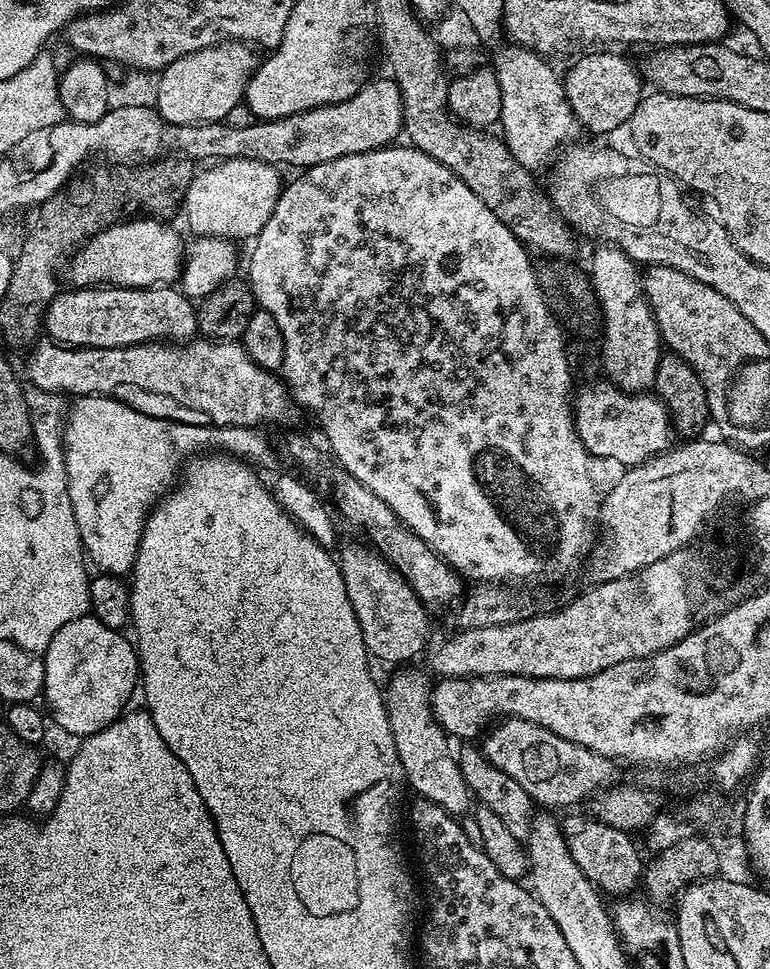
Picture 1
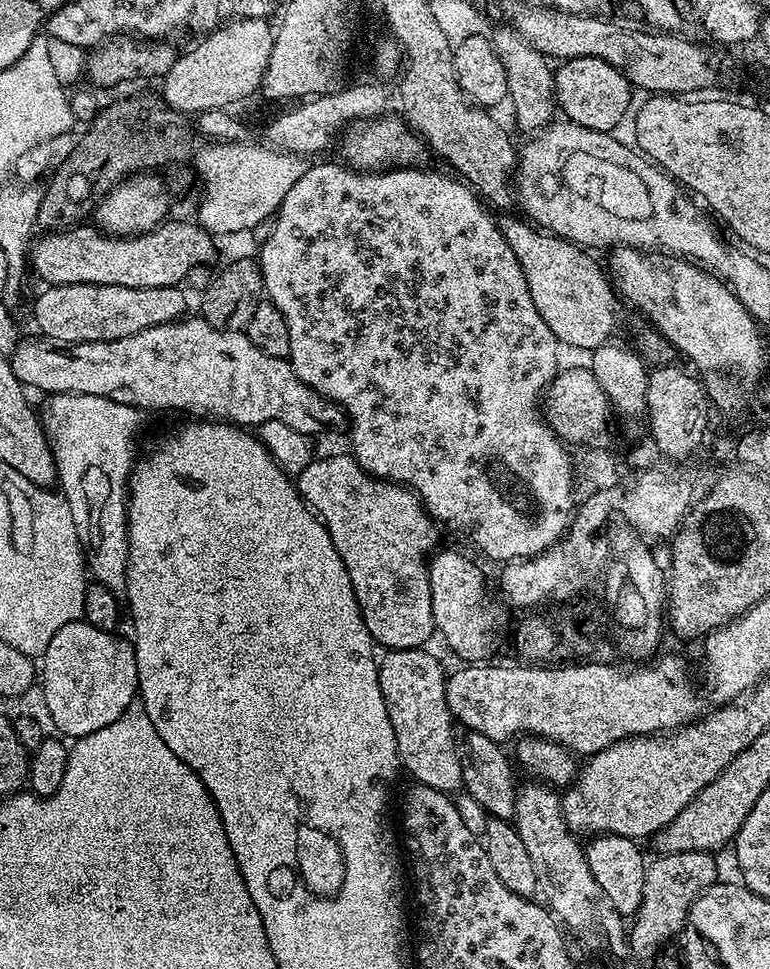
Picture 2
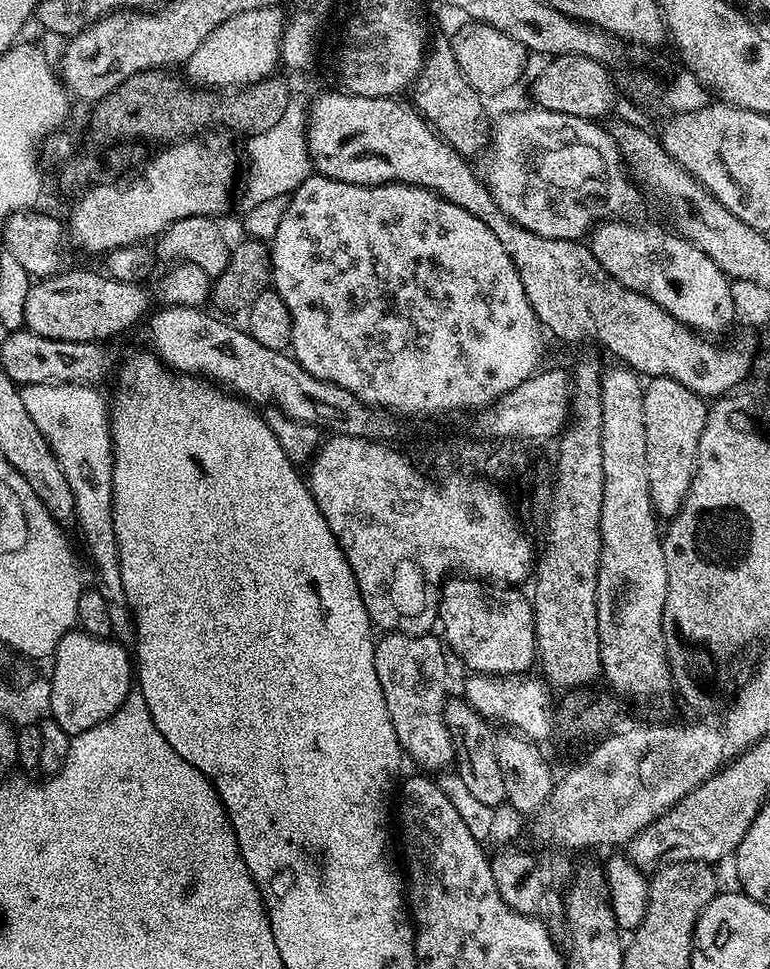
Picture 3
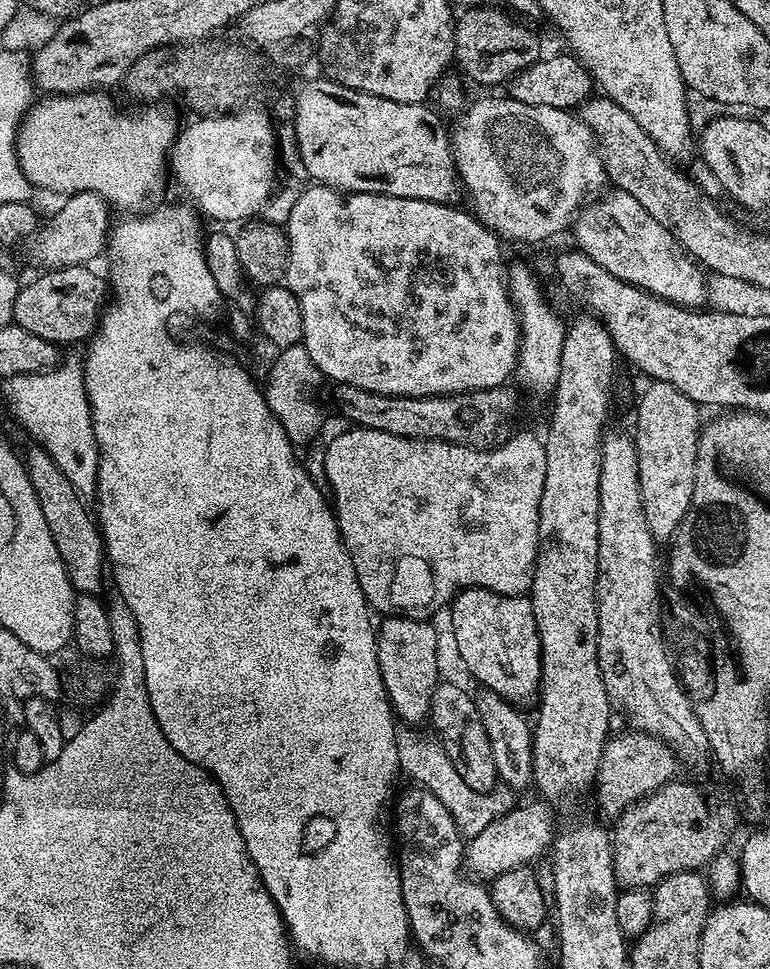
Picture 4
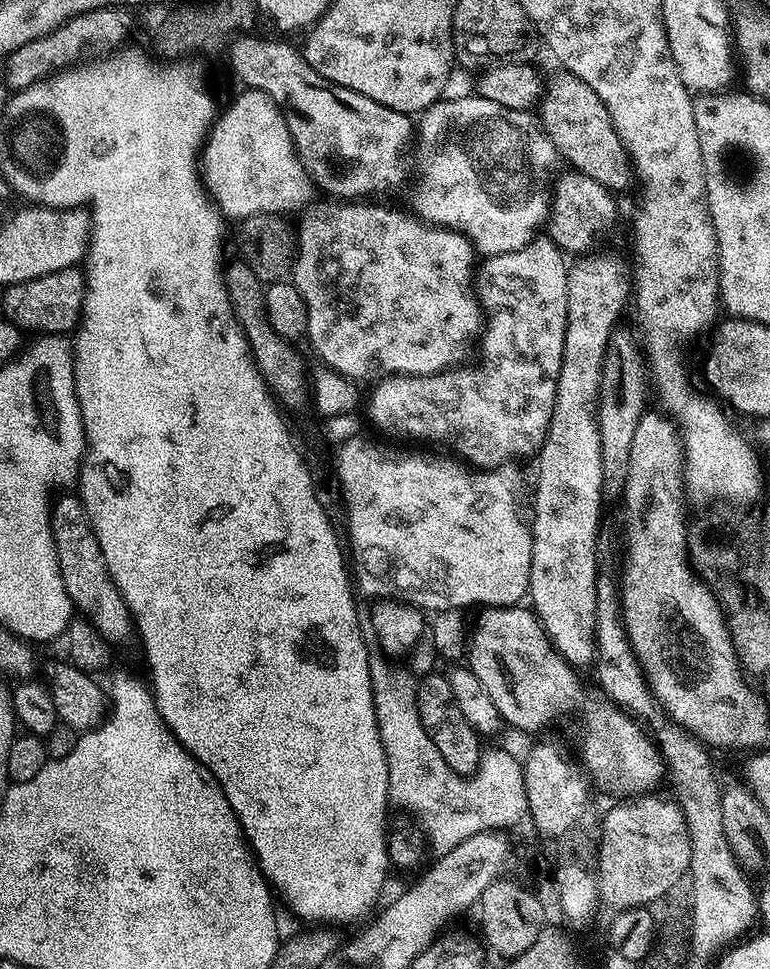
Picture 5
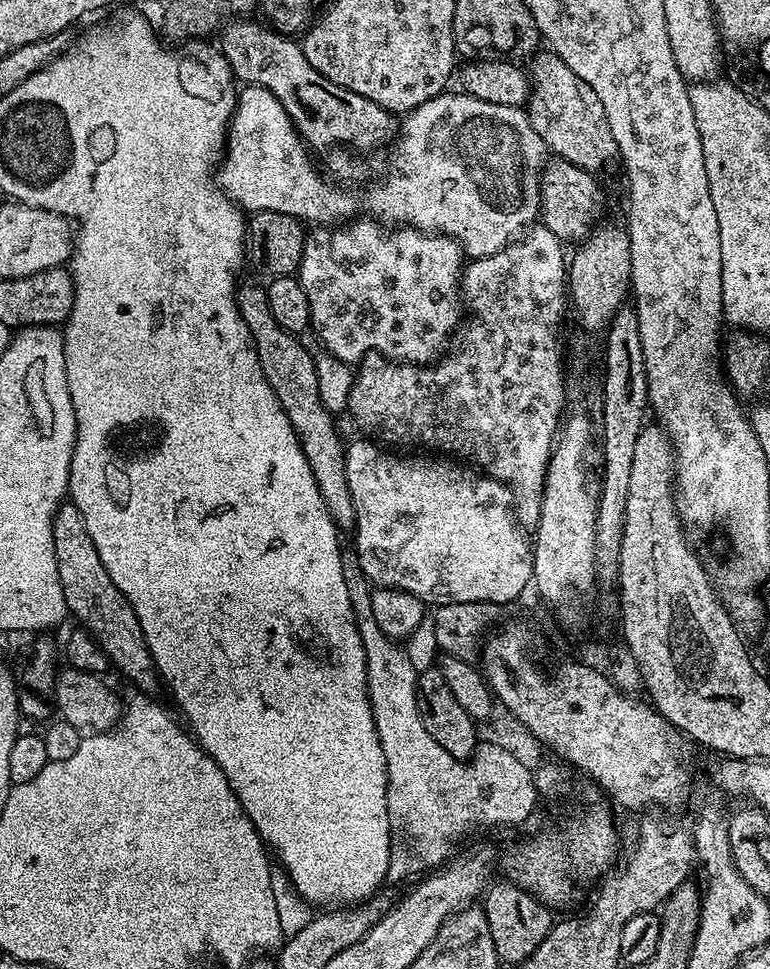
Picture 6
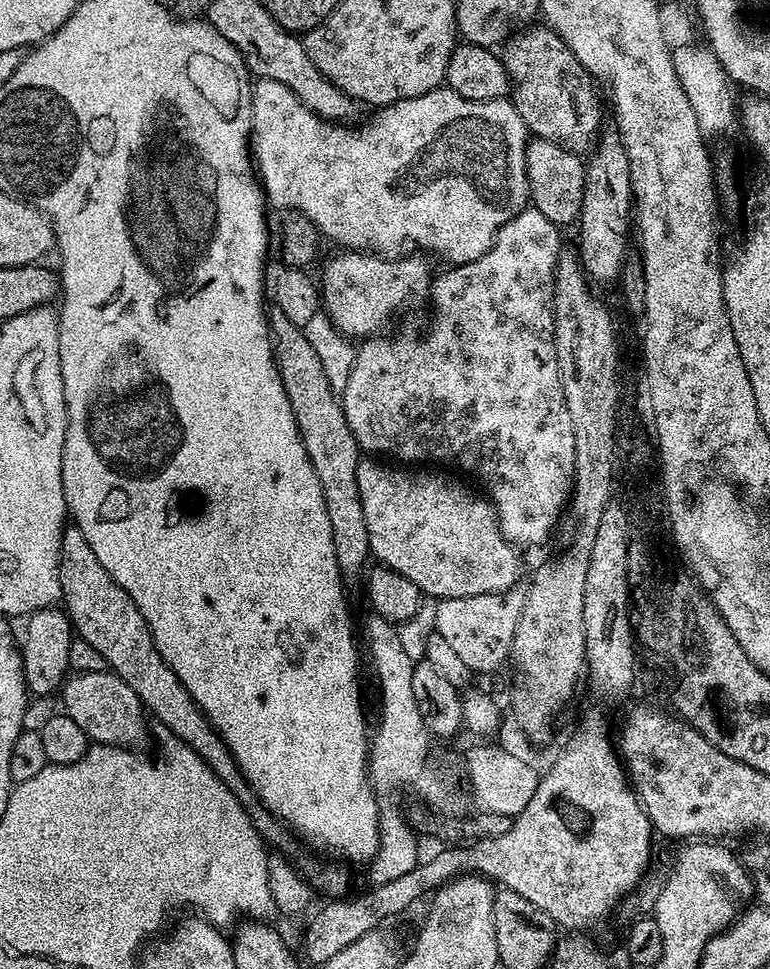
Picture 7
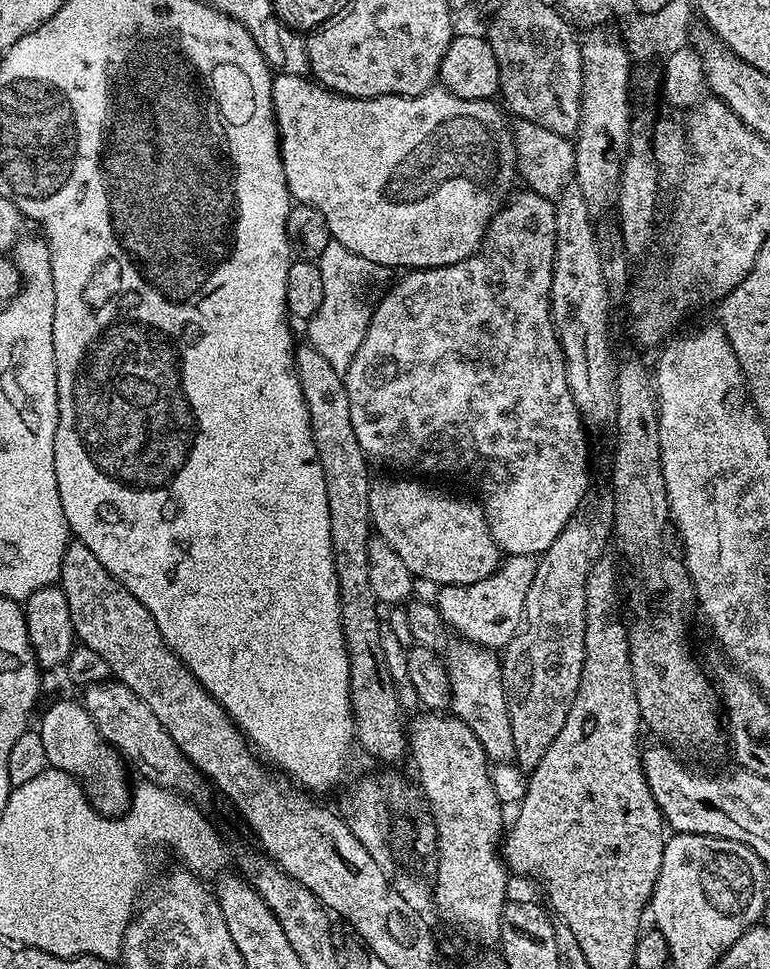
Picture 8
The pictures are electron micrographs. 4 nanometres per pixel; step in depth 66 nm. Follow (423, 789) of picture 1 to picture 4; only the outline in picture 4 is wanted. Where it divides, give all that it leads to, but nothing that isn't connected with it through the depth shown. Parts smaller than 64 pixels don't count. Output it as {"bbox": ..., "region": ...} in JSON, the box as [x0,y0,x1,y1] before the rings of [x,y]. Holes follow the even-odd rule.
{"bbox":[376,614,441,726],"region":[[[391,614],[385,615],[383,617],[384,620],[381,624],[378,624],[376,628],[376,653],[378,654],[378,670],[382,674],[382,682],[386,686],[386,694],[388,695],[388,703],[392,705],[393,713],[397,717],[400,716],[405,720],[405,725],[408,726],[416,726],[412,724],[420,724],[425,723],[428,720],[428,711],[430,710],[430,698],[432,697],[432,692],[436,689],[436,685],[438,681],[441,679],[440,676],[440,664],[436,661],[436,632],[431,628],[429,621],[424,618],[405,618],[403,616],[393,616]]]}

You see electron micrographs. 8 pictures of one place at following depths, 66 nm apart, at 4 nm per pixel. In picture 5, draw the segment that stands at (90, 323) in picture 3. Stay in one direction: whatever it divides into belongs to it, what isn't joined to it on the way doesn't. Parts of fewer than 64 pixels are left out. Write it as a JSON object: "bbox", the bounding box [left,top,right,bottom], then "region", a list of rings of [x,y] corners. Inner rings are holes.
{"bbox":[3,267,86,334],"region":[[[79,267],[67,268],[42,278],[27,280],[21,284],[9,284],[3,289],[3,319],[15,324],[25,333],[32,334],[68,334],[80,323],[80,314],[84,310],[84,289],[86,276]]]}

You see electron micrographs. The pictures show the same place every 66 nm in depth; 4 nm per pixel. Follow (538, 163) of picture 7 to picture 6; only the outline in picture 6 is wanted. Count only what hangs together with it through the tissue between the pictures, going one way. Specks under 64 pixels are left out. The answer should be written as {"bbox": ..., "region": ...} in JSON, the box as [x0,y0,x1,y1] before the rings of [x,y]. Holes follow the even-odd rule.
{"bbox":[540,158,600,242],"region":[[[552,158],[544,165],[544,172],[540,176],[540,215],[543,227],[550,230],[550,234],[557,236],[562,242],[579,242],[596,227],[600,212],[600,188],[596,185],[597,177],[584,168],[574,166],[570,162],[559,158]]]}

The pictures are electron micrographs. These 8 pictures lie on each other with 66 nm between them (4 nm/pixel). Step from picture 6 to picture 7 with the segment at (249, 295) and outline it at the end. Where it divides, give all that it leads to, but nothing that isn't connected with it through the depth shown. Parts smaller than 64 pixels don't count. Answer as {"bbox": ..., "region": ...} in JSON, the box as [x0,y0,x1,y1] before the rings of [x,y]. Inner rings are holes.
{"bbox":[270,314,370,577],"region":[[[276,314],[271,317],[270,331],[272,350],[286,398],[290,398],[306,454],[310,454],[318,482],[322,482],[322,498],[326,498],[326,510],[330,514],[330,534],[334,534],[334,554],[341,577],[356,576],[360,571],[365,571],[364,563],[370,560],[366,514],[362,514],[356,478],[362,449],[346,422],[341,397],[337,389],[336,392],[332,389],[333,377],[324,368],[322,358],[318,358],[318,350],[314,350],[303,327]]]}

